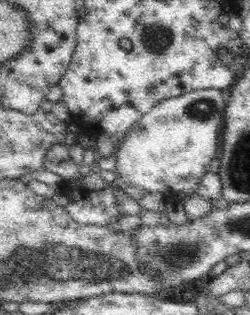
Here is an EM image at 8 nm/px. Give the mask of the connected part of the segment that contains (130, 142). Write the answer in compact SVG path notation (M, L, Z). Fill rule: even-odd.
M214 88L194 90L182 96L166 99L156 103L146 114L142 115L123 136L117 151L114 184L126 196L138 201L144 194L160 192L164 198L182 201L186 196L197 194L196 188L200 178L208 172L213 158L218 158L223 128L224 110L227 92Z

